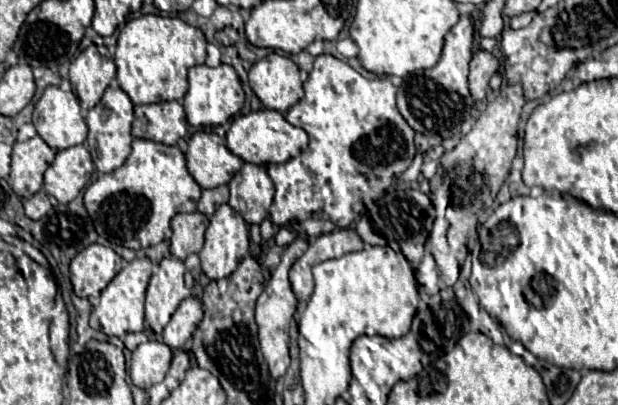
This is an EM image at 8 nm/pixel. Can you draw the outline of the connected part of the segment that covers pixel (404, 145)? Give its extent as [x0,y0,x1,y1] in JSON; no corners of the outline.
[266,54,416,228]

